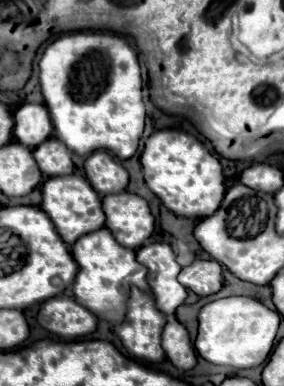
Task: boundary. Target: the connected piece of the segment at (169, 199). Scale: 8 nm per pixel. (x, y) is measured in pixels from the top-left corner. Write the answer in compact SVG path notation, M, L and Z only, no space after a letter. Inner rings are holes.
M176 128L154 130L146 138L140 164L148 188L166 204L168 210L184 218L210 216L212 212L216 212L226 192L222 166L218 158L212 156L198 138L186 134L184 130Z

